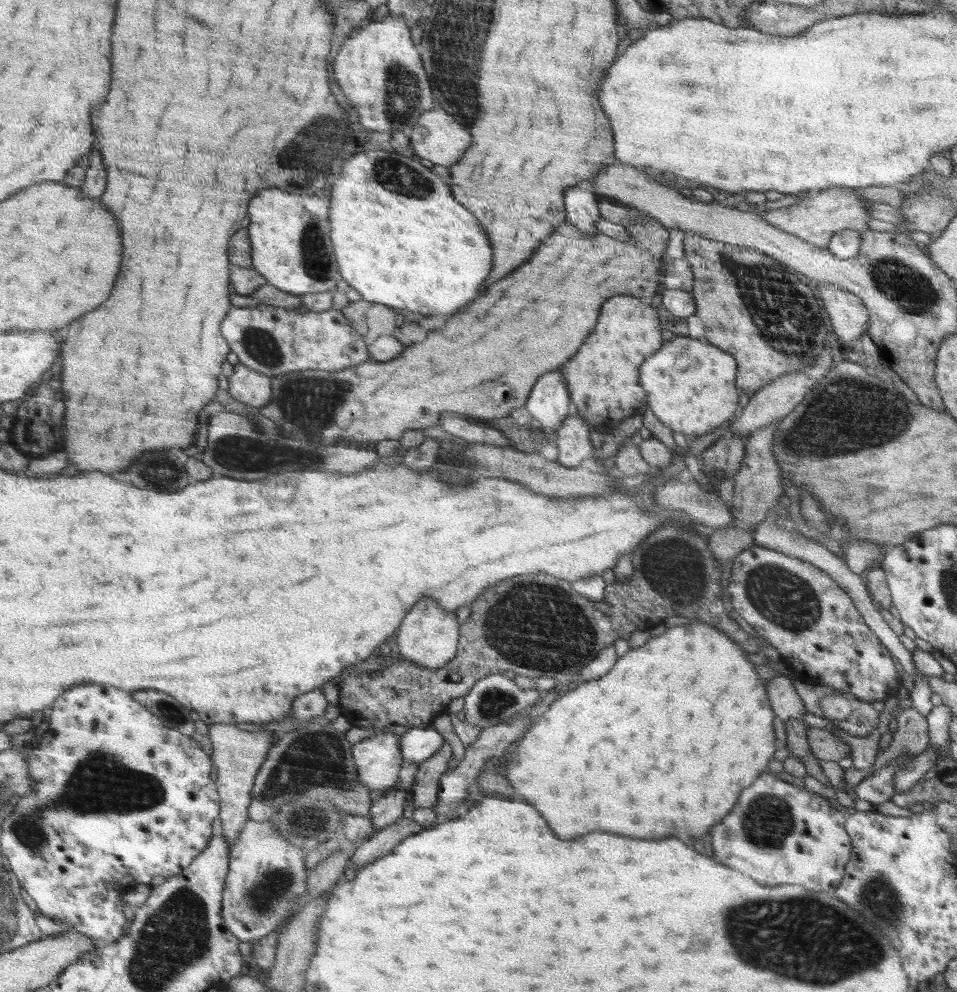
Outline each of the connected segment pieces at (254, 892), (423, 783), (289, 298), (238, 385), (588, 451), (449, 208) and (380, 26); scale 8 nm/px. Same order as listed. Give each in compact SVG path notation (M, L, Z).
M250 820L239 841L233 845L231 874L223 900L223 915L240 941L263 942L280 923L288 924L299 898L307 892L308 870L304 868L304 852L290 843L272 822Z
M446 742L434 756L418 764L415 784L411 789L415 809L433 807L439 793L439 780L449 769L448 761L452 757L452 748Z
M268 282L248 296L236 293L232 295L231 299L233 306L238 308L267 304L268 306L279 306L280 308L292 310L301 306L300 295L284 292Z
M240 362L231 376L229 392L242 402L260 408L271 402L271 379Z
M575 411L570 413L567 420L556 431L556 436L558 448L557 464L575 468L581 465L582 461L594 455L588 425Z
M376 150L376 152L362 152L356 154L344 162L340 176L335 178L334 188L330 190L332 198L332 238L336 238L336 254L340 254L339 270L344 270L341 278L344 279L349 286L355 288L362 296L370 302L380 303L392 308L401 308L410 310L410 312L419 312L422 316L434 316L436 314L456 314L466 300L472 300L478 296L480 286L484 282L484 278L490 274L492 268L492 250L488 246L486 234L480 230L478 220L474 218L474 214L470 214L464 206L460 206L452 194L450 188L438 180L421 160L414 158L411 154L402 155L392 150Z
M389 14L385 20L373 19L363 24L350 38L346 38L346 42L342 42L342 48L332 62L332 72L342 94L352 102L358 122L368 130L400 132L405 128L413 128L422 114L433 110L434 91L424 70L422 55L418 46L412 44L408 23L401 16Z

